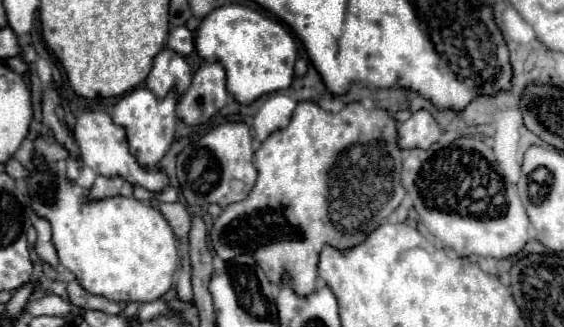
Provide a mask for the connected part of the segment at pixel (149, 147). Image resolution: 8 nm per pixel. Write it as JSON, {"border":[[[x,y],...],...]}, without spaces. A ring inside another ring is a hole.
{"border":[[[137,87],[137,89],[125,93],[117,101],[117,105],[113,109],[113,121],[127,129],[129,149],[141,165],[155,167],[163,159],[163,155],[169,151],[173,137],[175,137],[175,123],[177,123],[175,107],[177,107],[175,93],[167,93],[167,97],[157,99],[155,93],[151,93],[147,87]]]}

